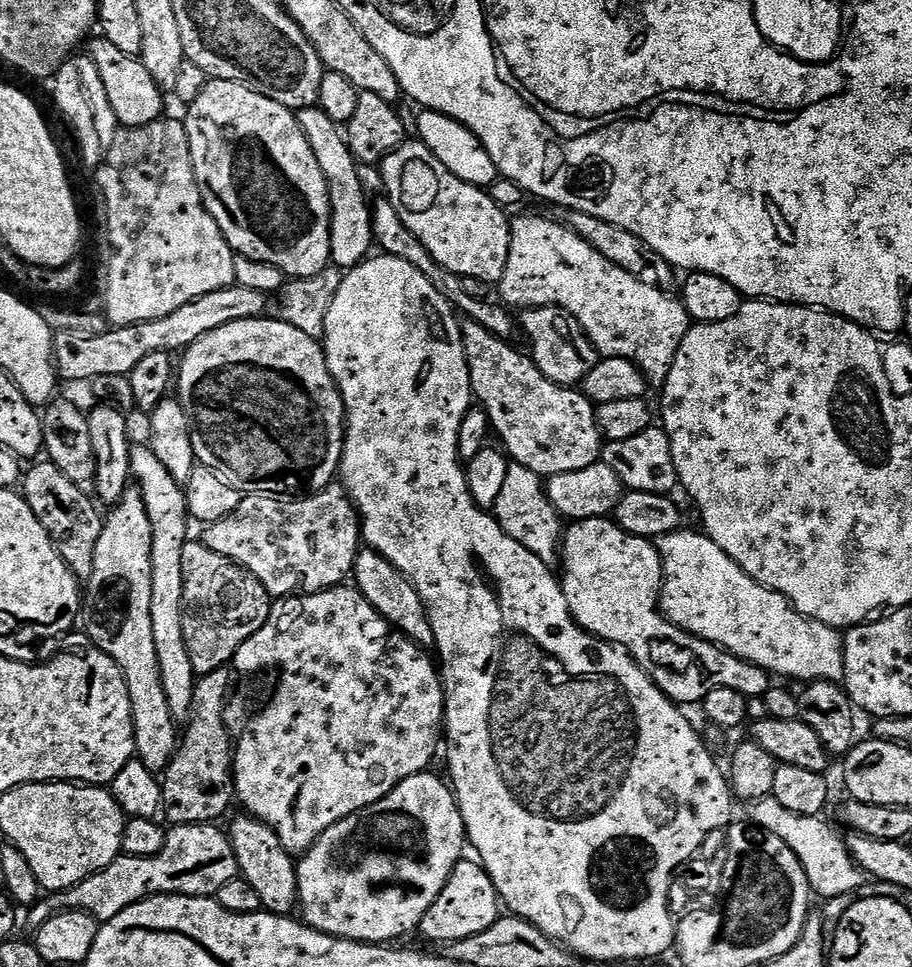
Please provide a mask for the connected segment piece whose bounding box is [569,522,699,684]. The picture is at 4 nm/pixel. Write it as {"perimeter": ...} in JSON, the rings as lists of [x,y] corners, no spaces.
{"perimeter":[[[588,522],[583,525],[584,544],[572,542],[572,601],[569,610],[585,633],[591,634],[612,646],[619,646],[630,653],[632,660],[647,672],[653,683],[660,681],[660,664],[668,664],[672,656],[680,656],[680,647],[697,644],[697,636],[681,632],[676,624],[669,623],[660,611],[660,594],[664,586],[666,569],[659,547],[645,536],[631,537],[615,522]]]}

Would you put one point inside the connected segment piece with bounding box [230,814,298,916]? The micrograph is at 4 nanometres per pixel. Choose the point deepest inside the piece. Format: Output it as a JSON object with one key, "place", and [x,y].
{"place":[255,845]}

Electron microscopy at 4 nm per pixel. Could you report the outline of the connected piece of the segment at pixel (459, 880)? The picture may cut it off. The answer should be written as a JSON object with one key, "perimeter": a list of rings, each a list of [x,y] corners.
{"perimeter":[[[461,862],[456,867],[460,872],[452,871],[452,877],[448,879],[446,886],[438,894],[430,910],[426,910],[426,914],[420,919],[419,935],[424,935],[428,940],[463,942],[487,931],[484,924],[488,924],[488,920],[495,923],[498,919],[492,914],[493,908],[498,906],[497,890],[481,865],[476,862]]]}

